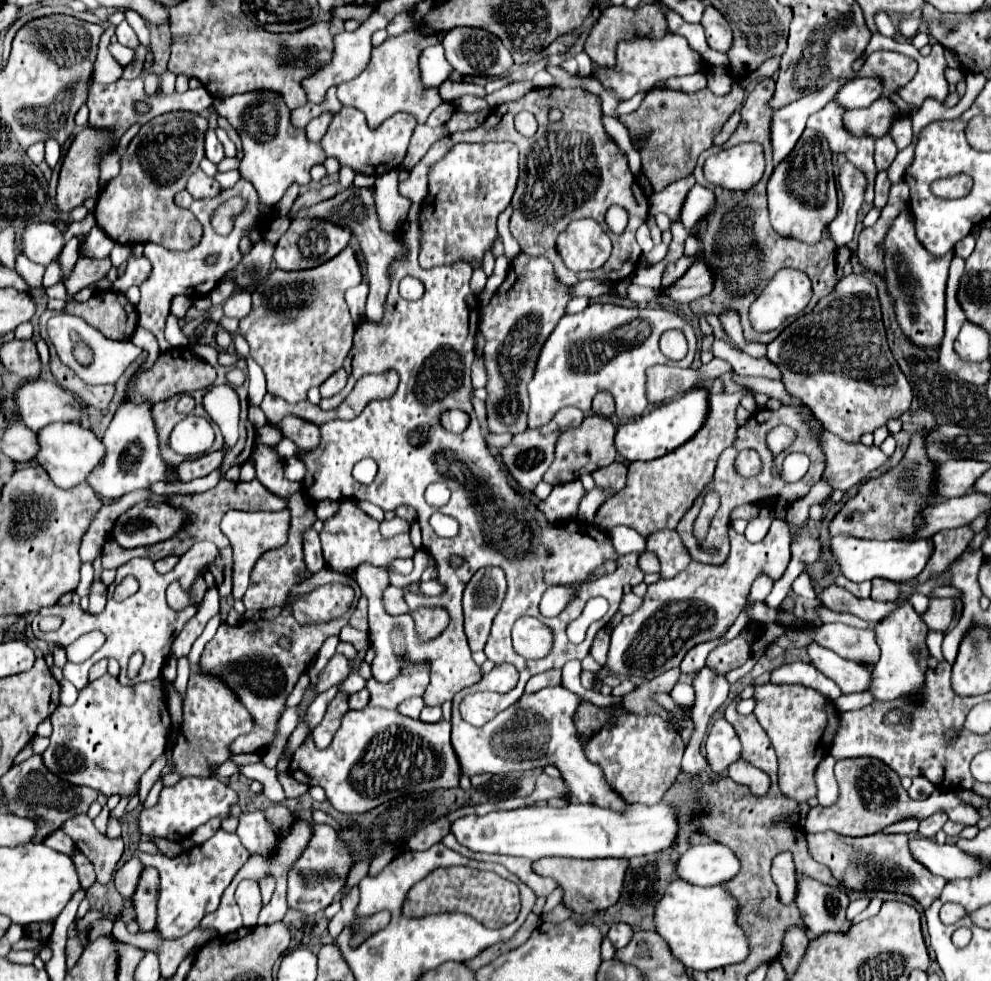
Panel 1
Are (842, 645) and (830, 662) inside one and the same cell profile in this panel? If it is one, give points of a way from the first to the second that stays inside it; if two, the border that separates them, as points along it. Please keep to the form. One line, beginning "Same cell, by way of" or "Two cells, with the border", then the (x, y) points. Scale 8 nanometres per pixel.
Two cells, with the border (814, 642), (817, 642), (825, 649), (834, 651), (837, 655), (849, 661), (854, 661), (871, 669)

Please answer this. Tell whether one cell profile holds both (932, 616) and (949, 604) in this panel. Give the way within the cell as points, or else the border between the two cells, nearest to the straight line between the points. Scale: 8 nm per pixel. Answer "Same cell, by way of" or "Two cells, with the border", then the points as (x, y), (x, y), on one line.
Same cell, by way of (940, 611)

